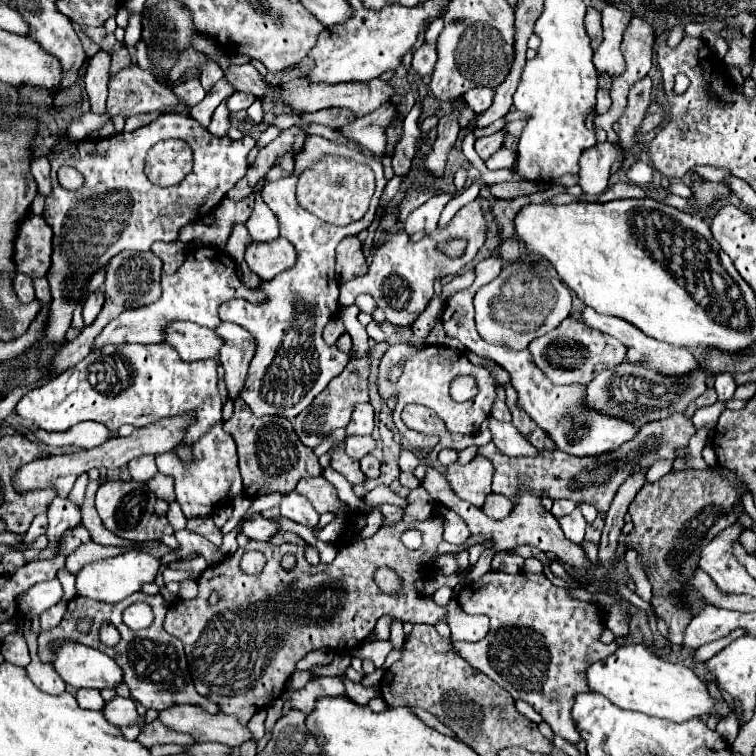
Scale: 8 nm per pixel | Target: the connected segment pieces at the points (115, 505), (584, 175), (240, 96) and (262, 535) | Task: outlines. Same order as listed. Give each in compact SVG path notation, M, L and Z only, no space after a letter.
M107 480L97 490L95 508L103 520L103 526L127 540L133 540L133 542L159 540L163 534L173 534L173 528L167 522L167 518L155 512L155 494L149 490L147 484L139 484L133 480L127 480L127 482Z
M611 140L597 142L595 146L587 148L587 152L581 154L581 170L579 170L579 184L587 196L597 196L607 188L611 166L619 158L623 158L625 152Z
M235 92L229 100L227 100L227 108L229 112L237 112L237 110L247 110L253 104L255 96L247 94L247 92Z
M253 514L241 522L241 532L251 540L269 540L273 534L277 534L277 524L263 514Z

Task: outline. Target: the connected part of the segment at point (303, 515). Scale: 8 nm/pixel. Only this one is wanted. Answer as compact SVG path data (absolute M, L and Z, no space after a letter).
M295 490L289 492L281 504L279 504L279 510L281 510L281 516L289 518L289 520L295 520L307 528L313 528L317 526L319 522L319 514L315 512L315 508L309 504L307 498L303 498L301 494L297 494Z

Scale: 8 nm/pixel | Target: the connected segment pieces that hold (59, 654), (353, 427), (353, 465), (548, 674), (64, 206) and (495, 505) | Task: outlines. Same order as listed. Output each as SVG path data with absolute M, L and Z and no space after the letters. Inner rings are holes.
M53 640L49 644L55 660L51 666L65 684L75 688L115 688L123 682L123 672L113 658L77 640Z
M359 404L355 406L355 416L351 418L351 422L347 424L347 434L353 436L365 436L373 432L373 406L371 404Z
M343 442L333 444L333 448L331 448L331 468L337 470L339 474L343 474L351 484L359 484L365 480L361 468L359 468L359 462L353 460L351 456L347 456Z
M493 570L487 572L485 576L481 576L477 582L471 582L471 584L463 586L463 590L457 594L457 600L459 600L459 606L461 606L467 614L485 614L485 616L489 616L489 620L491 620L491 628L489 628L489 632L487 632L487 636L485 636L483 640L479 640L479 642L455 642L455 648L459 648L459 654L461 654L469 664L475 664L475 668L481 668L491 680L495 680L501 688L505 688L515 700L525 700L527 704L531 704L531 706L541 714L541 718L551 726L551 730L553 730L557 736L565 738L571 746L577 748L577 744L581 742L581 736L579 736L579 732L577 732L577 728L575 728L575 724L573 724L573 720L571 720L571 704L575 702L575 696L577 696L579 692L587 692L587 682L583 680L583 668L587 668L587 664L599 662L599 660L607 658L611 652L615 652L615 646L607 646L607 644L603 644L603 642L599 640L601 630L603 630L603 620L599 618L599 608L597 608L595 604L575 600L566 588L555 586L545 576L544 579L537 579L537 576L529 576L529 578L527 578L525 574L515 574L515 576L511 576L511 574L493 572Z
M161 114L135 132L79 140L65 146L61 154L51 152L53 192L45 202L45 220L53 230L53 264L47 276L51 284L51 310L45 336L49 340L65 340L65 332L71 326L71 312L83 298L89 276L103 268L115 254L123 250L147 252L155 240L177 240L181 226L209 216L247 172L245 158L253 146L255 140L251 136L243 140L219 138L211 136L207 128L199 126L189 116ZM165 138L187 140L193 148L195 164L181 184L161 188L151 184L145 176L145 156L151 146ZM61 166L73 166L83 174L85 184L77 192L59 186L57 170Z
M491 494L487 496L485 500L485 506L483 506L483 512L489 516L489 518L495 518L495 520L501 520L505 518L509 512L511 512L513 504L507 496L501 496L501 494Z

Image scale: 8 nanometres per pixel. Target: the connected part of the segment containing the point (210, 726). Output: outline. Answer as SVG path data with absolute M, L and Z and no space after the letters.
M173 704L157 712L157 720L175 732L191 734L197 742L221 742L225 746L241 746L241 742L251 740L247 726L241 726L235 716L227 714L207 714L199 706Z

